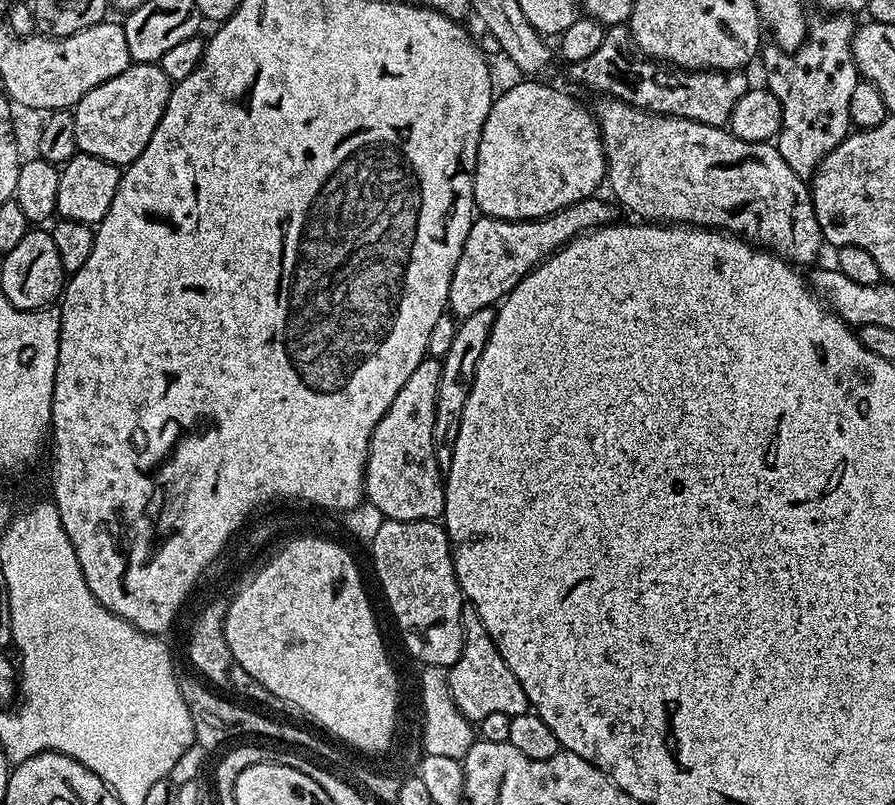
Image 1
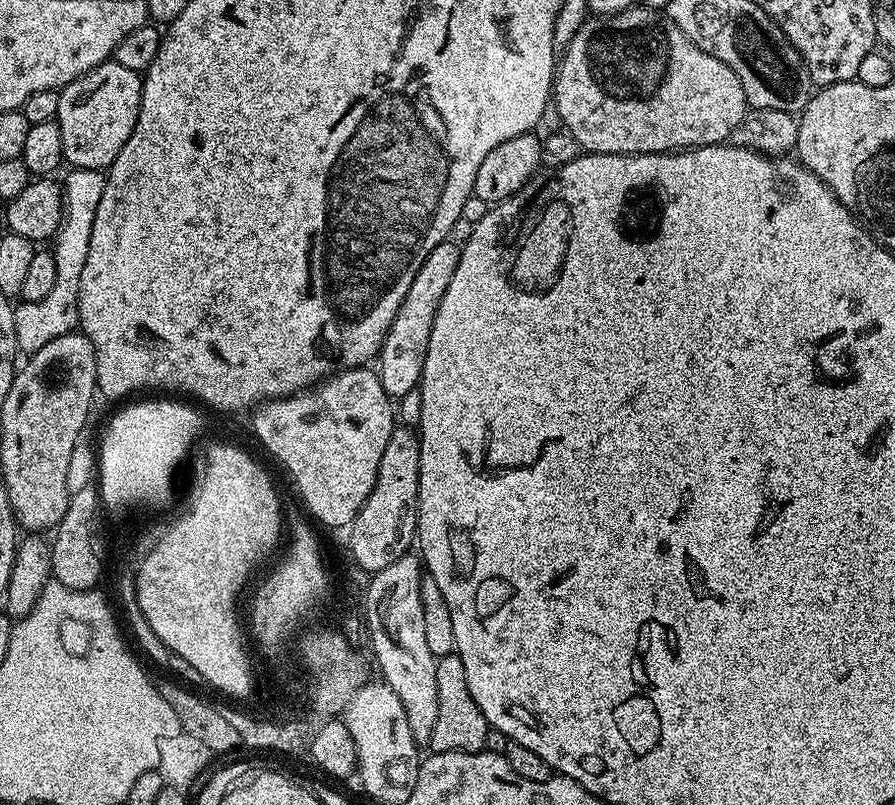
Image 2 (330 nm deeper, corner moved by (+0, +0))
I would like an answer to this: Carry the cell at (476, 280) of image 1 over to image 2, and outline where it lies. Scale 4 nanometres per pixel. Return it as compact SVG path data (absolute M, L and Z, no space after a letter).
M451 239L442 241L438 246L434 246L434 250L430 250L428 257L420 263L402 298L402 306L398 306L398 314L392 319L392 324L380 343L378 377L382 390L389 398L402 397L411 388L419 385L420 370L424 365L426 346L430 340L430 326L434 322L438 302L446 292L446 286L450 284L450 274L454 274L460 261L460 248L452 243Z

